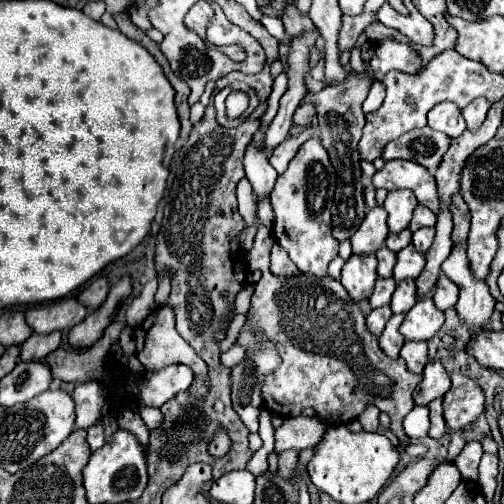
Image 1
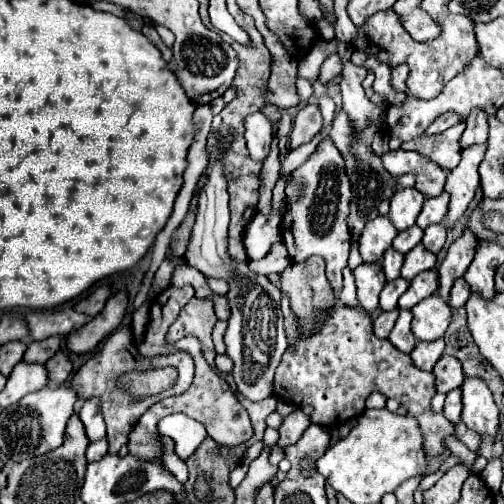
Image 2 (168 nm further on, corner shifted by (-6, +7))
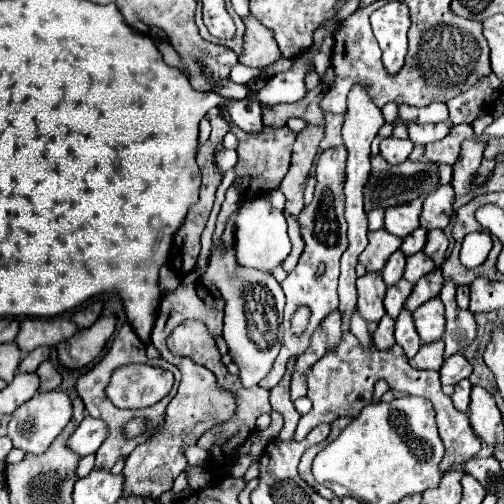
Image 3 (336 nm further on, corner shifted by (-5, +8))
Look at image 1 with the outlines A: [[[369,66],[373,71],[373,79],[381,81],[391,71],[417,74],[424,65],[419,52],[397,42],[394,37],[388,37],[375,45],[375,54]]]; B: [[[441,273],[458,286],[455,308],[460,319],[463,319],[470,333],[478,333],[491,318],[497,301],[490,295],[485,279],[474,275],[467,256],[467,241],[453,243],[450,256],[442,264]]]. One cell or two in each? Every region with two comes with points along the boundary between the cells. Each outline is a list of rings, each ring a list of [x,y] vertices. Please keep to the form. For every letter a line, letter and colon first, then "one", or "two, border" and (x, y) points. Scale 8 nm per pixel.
A: one
B: one

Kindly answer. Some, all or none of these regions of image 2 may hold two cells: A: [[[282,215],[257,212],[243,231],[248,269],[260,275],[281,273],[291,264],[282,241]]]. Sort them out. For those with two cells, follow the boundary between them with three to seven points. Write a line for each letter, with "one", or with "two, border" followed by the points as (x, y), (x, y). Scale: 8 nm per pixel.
A: two, border (281, 241), (278, 240), (260, 259), (248, 260)

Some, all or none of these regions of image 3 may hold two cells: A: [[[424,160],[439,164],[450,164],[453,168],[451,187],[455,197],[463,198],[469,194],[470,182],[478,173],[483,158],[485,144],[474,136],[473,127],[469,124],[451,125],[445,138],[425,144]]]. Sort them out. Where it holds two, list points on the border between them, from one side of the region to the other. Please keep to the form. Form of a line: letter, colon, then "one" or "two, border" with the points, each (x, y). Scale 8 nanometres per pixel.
A: two, border (474, 136), (467, 138), (461, 144), (458, 156), (452, 165)

